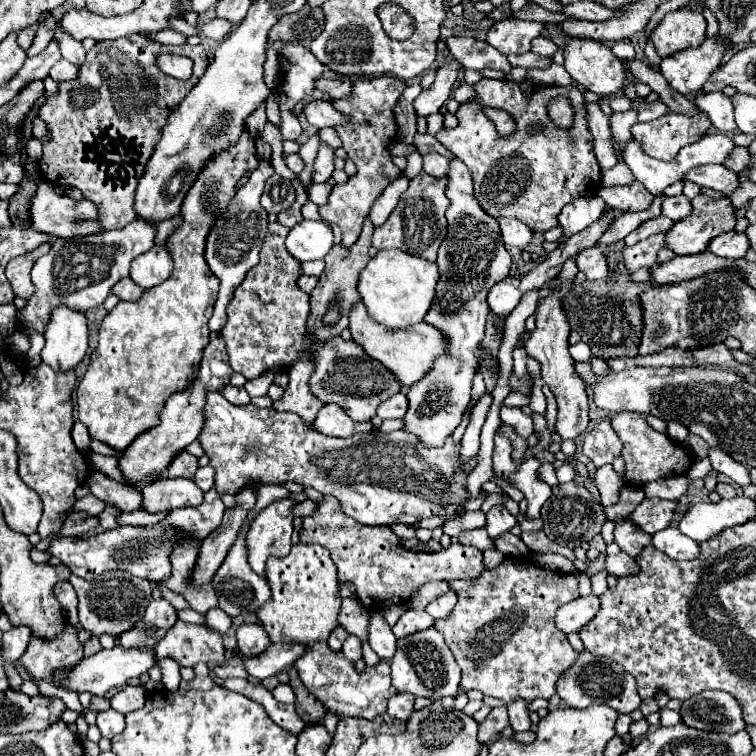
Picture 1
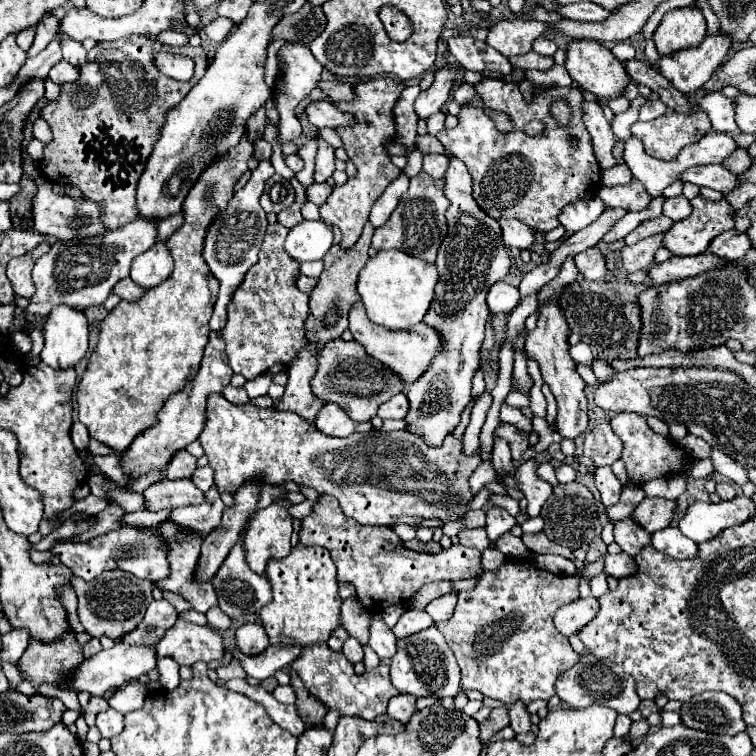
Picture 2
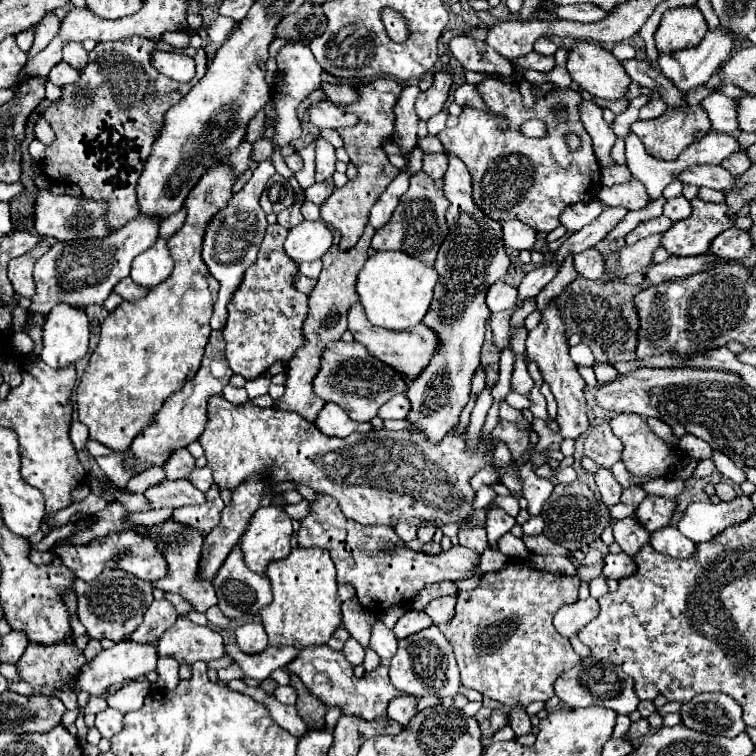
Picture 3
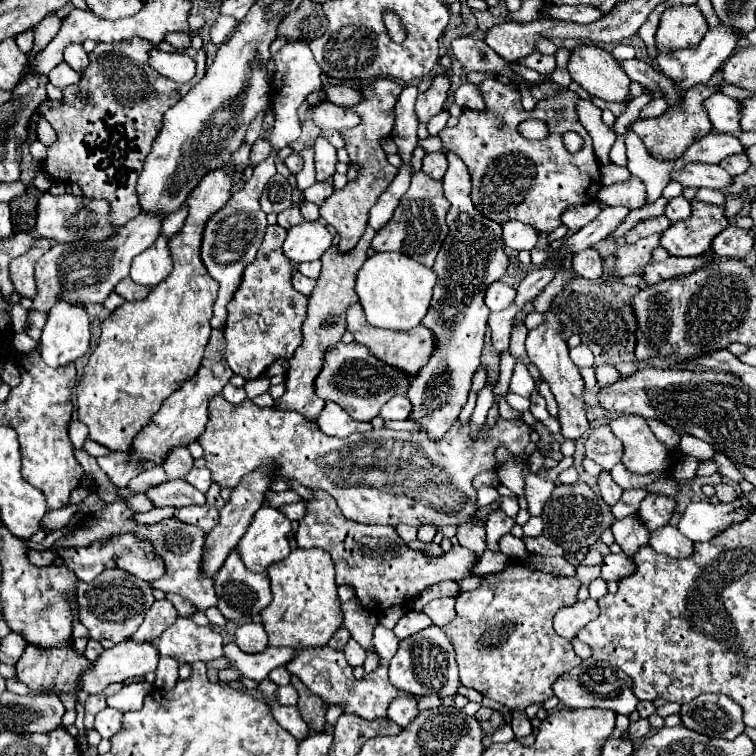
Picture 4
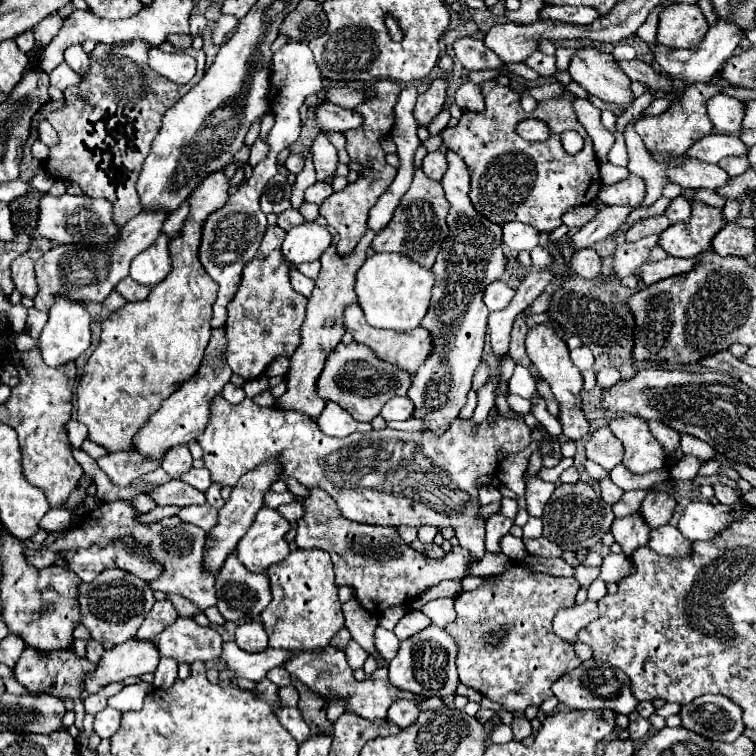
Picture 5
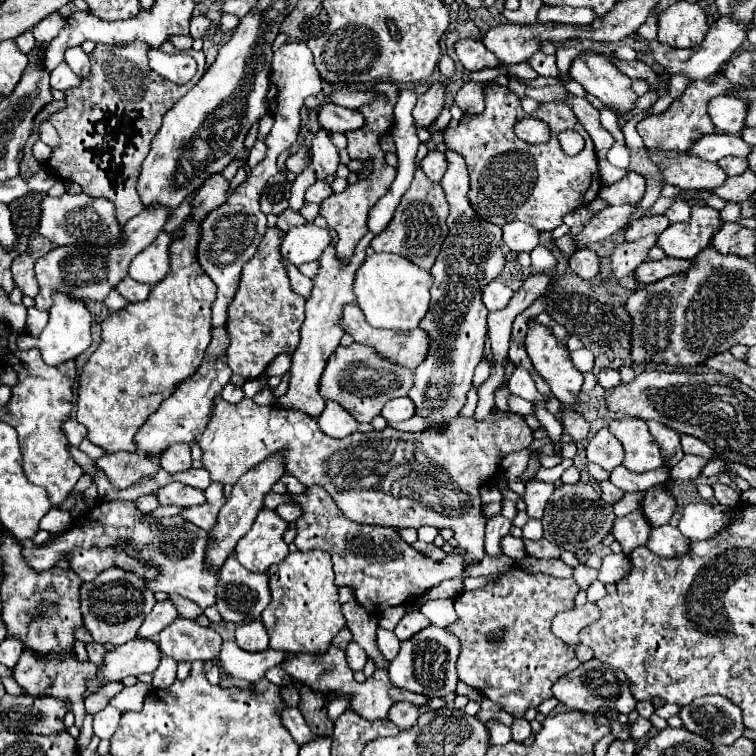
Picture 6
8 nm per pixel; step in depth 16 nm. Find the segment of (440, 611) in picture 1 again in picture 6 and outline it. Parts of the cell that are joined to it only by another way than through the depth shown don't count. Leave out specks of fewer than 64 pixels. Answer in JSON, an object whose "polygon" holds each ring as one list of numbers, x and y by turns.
{"polygon":[[446,598,446,600,430,600,426,602,420,612,434,624,440,628,446,628,448,624,452,624,456,620,456,610,454,610,454,600]]}

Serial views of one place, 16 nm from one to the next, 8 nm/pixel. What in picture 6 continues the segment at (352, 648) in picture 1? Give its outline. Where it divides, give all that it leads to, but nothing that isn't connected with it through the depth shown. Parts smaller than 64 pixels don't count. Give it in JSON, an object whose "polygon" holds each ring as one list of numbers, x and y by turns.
{"polygon":[[352,640,352,642,348,644,348,648,346,648,346,660,348,660,350,668,356,672,356,670,362,670,362,668,364,668,364,664,366,664,366,660,368,660,368,654]]}

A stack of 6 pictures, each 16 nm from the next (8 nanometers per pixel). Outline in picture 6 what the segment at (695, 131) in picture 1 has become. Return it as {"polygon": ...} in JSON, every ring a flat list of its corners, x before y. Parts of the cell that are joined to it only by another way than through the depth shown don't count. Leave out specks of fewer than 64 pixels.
{"polygon":[[714,74,710,80,706,82,692,82,686,92,672,102,672,106,658,114,658,116,648,116,644,120,640,120,636,124,636,132,642,136,644,144,648,150,666,150,666,152,686,152,688,148,692,148,692,144,696,140,700,140,702,136,706,134,714,134,716,128,712,126,712,120,710,120,710,114,708,114,708,102,710,98,714,96,720,96,720,94,726,94,726,90,738,90,740,86,734,86,730,84,722,74]]}

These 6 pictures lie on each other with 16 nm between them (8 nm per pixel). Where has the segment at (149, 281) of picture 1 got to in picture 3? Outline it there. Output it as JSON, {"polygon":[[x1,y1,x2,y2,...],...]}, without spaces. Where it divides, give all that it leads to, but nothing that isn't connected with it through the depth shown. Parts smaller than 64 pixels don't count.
{"polygon":[[158,240,150,250,134,258,130,278,144,288,152,288,160,284,164,278,168,278,172,274,172,268,174,262,168,252,166,240]]}

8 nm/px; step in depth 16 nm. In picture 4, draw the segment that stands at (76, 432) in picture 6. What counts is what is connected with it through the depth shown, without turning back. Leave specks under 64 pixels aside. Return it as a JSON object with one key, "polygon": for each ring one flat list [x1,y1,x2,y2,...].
{"polygon":[[72,420,72,422,70,422,70,426,68,426,68,434,70,434,70,440,72,440,74,448,76,448,76,450,80,450,80,448,84,446,86,438,88,438,88,428,86,428,82,422]]}

